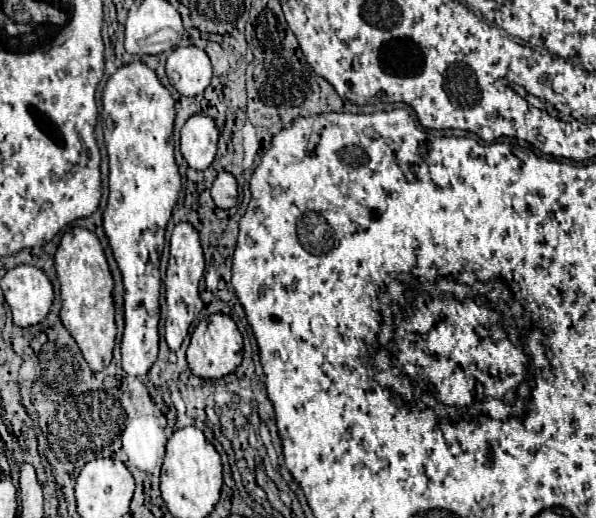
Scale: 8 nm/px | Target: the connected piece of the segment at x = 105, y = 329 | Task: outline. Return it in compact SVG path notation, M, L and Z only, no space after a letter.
M86 228L68 230L56 252L56 272L60 280L62 324L70 330L78 342L86 362L92 370L104 370L110 364L114 340L116 340L116 322L114 322L114 280L106 262L104 248L98 236Z

